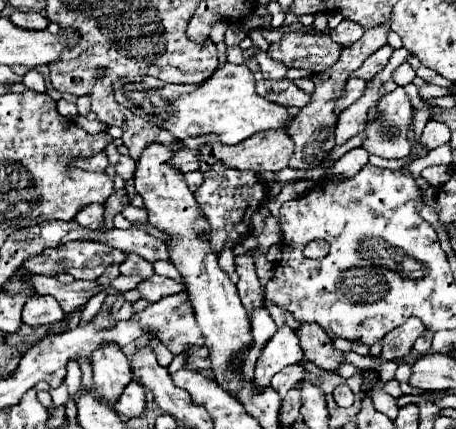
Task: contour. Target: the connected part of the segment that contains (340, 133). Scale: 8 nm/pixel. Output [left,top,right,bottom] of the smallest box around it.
[335,47,409,146]

